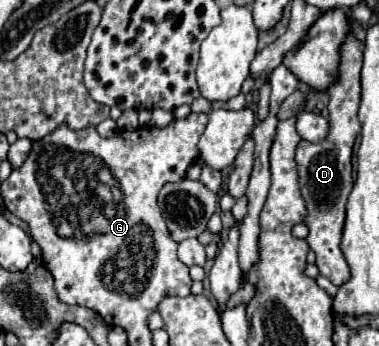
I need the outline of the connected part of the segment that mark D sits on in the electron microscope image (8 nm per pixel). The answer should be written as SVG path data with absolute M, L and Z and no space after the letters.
M348 34L342 44L342 60L340 60L340 76L338 82L330 86L330 104L328 104L328 120L330 134L326 140L312 144L300 140L296 148L296 164L300 178L300 192L306 204L306 216L302 224L308 226L306 242L316 252L316 266L322 276L326 276L334 286L342 286L350 280L350 266L340 250L342 228L346 218L346 200L352 192L352 146L360 130L358 122L358 106L360 106L360 68L362 68L362 50L354 34Z

